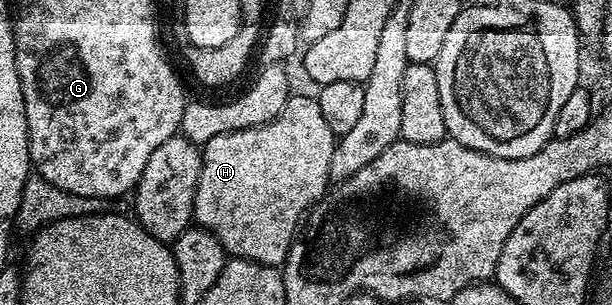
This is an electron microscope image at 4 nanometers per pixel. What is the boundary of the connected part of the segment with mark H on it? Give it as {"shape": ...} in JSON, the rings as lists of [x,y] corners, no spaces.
{"shape":[[[290,96],[277,118],[265,125],[215,135],[215,139],[201,149],[201,174],[195,191],[193,221],[217,236],[217,241],[230,258],[257,261],[260,265],[284,266],[303,218],[326,196],[325,185],[330,184],[329,168],[334,144],[331,127],[327,127],[323,111],[319,111],[319,103],[312,96]]]}

